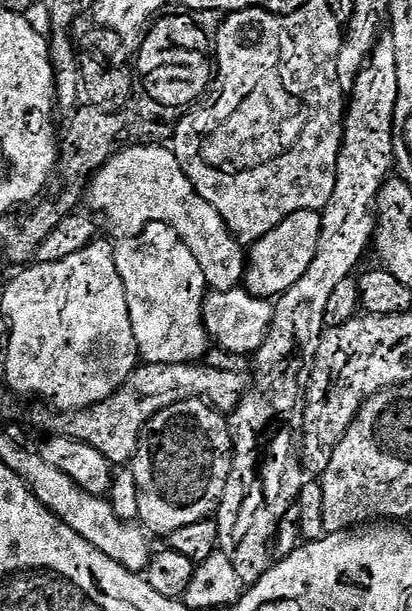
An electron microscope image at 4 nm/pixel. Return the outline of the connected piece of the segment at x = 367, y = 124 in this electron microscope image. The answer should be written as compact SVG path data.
M381 75L378 77L377 81L373 81L371 79L367 79L367 77L362 78L359 83L359 88L362 87L359 91L359 95L356 97L355 101L350 102L347 116L344 118L344 130L343 130L343 138L341 140L341 146L339 149L338 161L335 164L335 183L334 183L334 191L333 195L329 199L329 203L326 204L326 207L321 210L320 218L321 218L321 227L319 229L318 235L318 247L315 252L315 257L313 259L313 263L309 265L309 267L305 271L305 275L298 280L297 283L293 283L293 285L286 289L283 293L279 294L273 303L273 320L271 322L271 326L267 333L267 336L262 343L262 347L256 350L253 354L253 360L255 360L255 389L251 390L243 399L242 397L238 400L234 411L230 414L229 417L229 427L232 436L232 444L234 452L238 452L241 455L249 455L252 453L253 449L256 447L257 443L260 441L261 437L266 433L267 429L281 417L285 417L291 414L301 395L300 387L301 387L301 377L306 374L307 366L309 360L312 360L312 357L315 356L317 348L319 348L319 343L322 334L324 333L325 326L327 321L325 321L325 315L327 313L327 309L329 307L329 303L337 289L337 287L348 277L349 273L358 265L361 257L365 253L365 249L369 249L372 239L374 238L375 233L375 222L376 216L373 214L373 208L382 192L382 189L385 185L385 180L383 179L390 173L393 167L393 153L395 151L395 143L393 141L393 121L391 118L387 117L386 113L383 111L379 111L382 109L385 103L385 95L392 91L394 92L394 84L386 83L387 79L385 76Z

